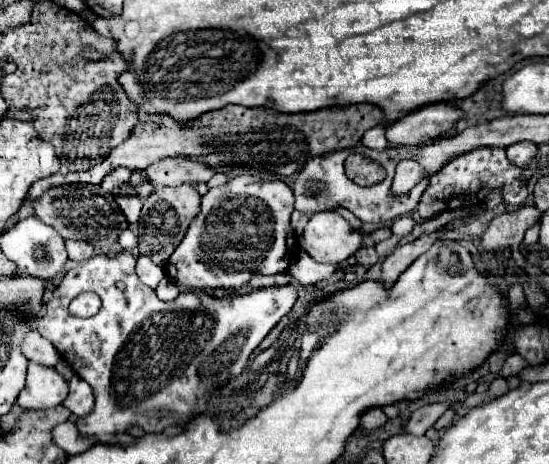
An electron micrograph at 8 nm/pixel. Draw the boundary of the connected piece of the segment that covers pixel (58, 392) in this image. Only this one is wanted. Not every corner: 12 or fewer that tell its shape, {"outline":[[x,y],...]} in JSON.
{"outline":[[30,363],[18,395],[24,411],[50,409],[68,395],[54,369]]}

